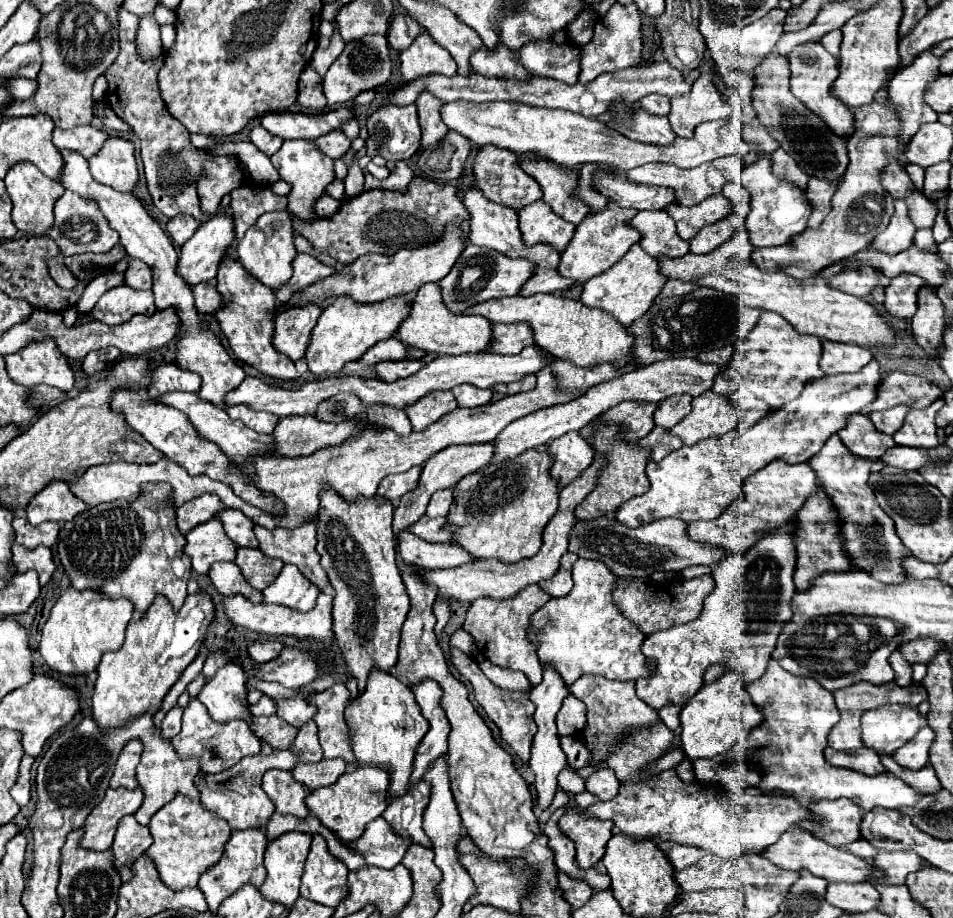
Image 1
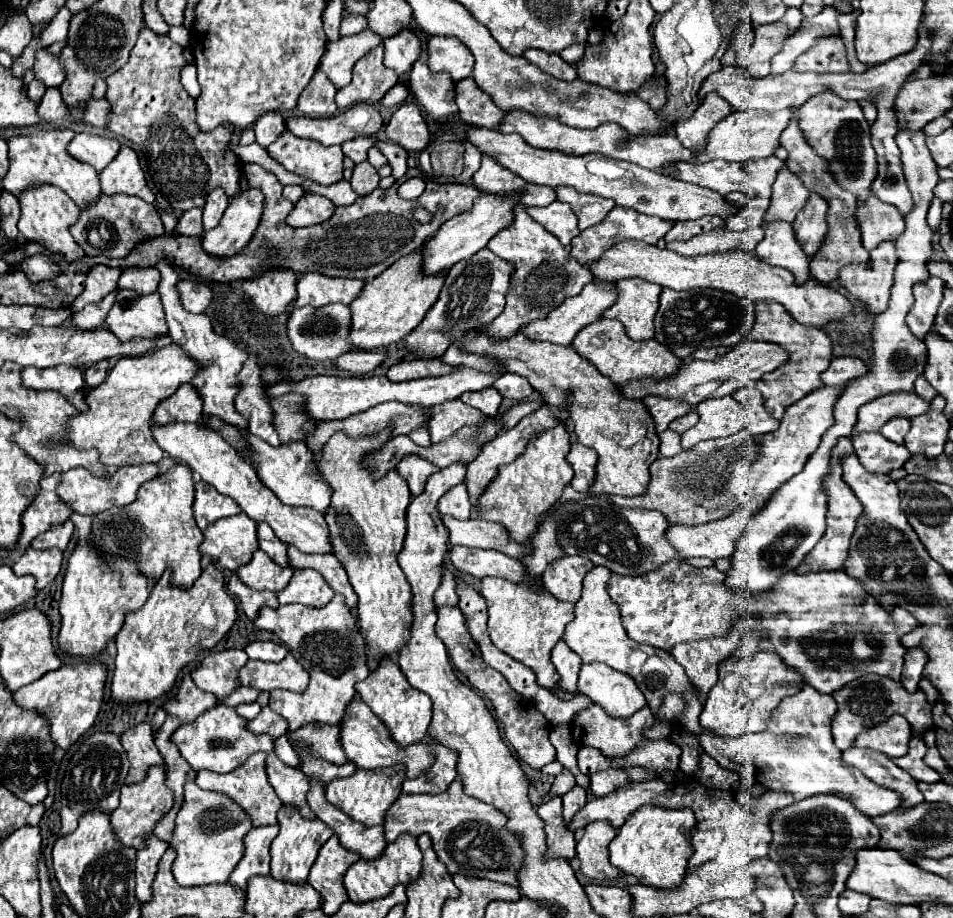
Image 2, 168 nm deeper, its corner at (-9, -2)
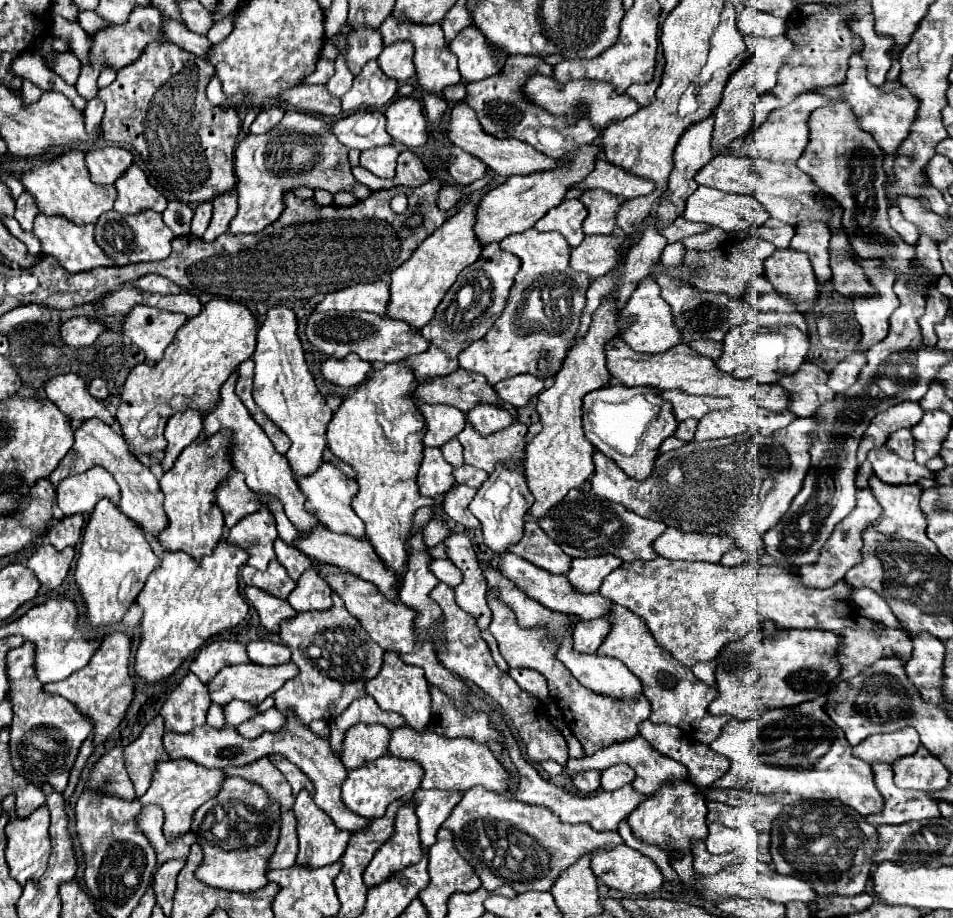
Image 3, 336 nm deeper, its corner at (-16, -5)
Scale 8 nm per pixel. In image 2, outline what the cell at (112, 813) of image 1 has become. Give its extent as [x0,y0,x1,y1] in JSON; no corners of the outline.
[111,767,173,847]

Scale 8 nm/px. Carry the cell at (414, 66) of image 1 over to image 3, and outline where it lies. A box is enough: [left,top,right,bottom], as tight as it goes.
[448,26,504,82]

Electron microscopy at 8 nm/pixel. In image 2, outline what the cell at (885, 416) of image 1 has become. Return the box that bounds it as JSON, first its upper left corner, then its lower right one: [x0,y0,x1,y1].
[881,417,911,443]

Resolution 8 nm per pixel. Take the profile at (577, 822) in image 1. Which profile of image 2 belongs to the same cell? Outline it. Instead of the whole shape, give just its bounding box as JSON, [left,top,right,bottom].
[577,823,619,881]

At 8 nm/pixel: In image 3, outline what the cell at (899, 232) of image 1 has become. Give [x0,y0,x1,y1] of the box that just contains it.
[854,260,900,352]

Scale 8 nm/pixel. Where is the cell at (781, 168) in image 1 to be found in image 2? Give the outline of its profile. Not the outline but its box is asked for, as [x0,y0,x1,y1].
[765,165,809,221]

